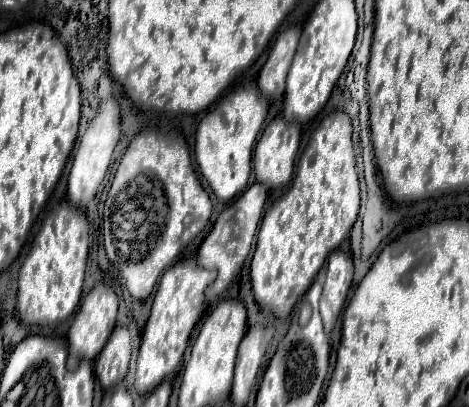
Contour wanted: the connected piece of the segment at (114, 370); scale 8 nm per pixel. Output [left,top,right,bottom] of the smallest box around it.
[95,325,131,391]

